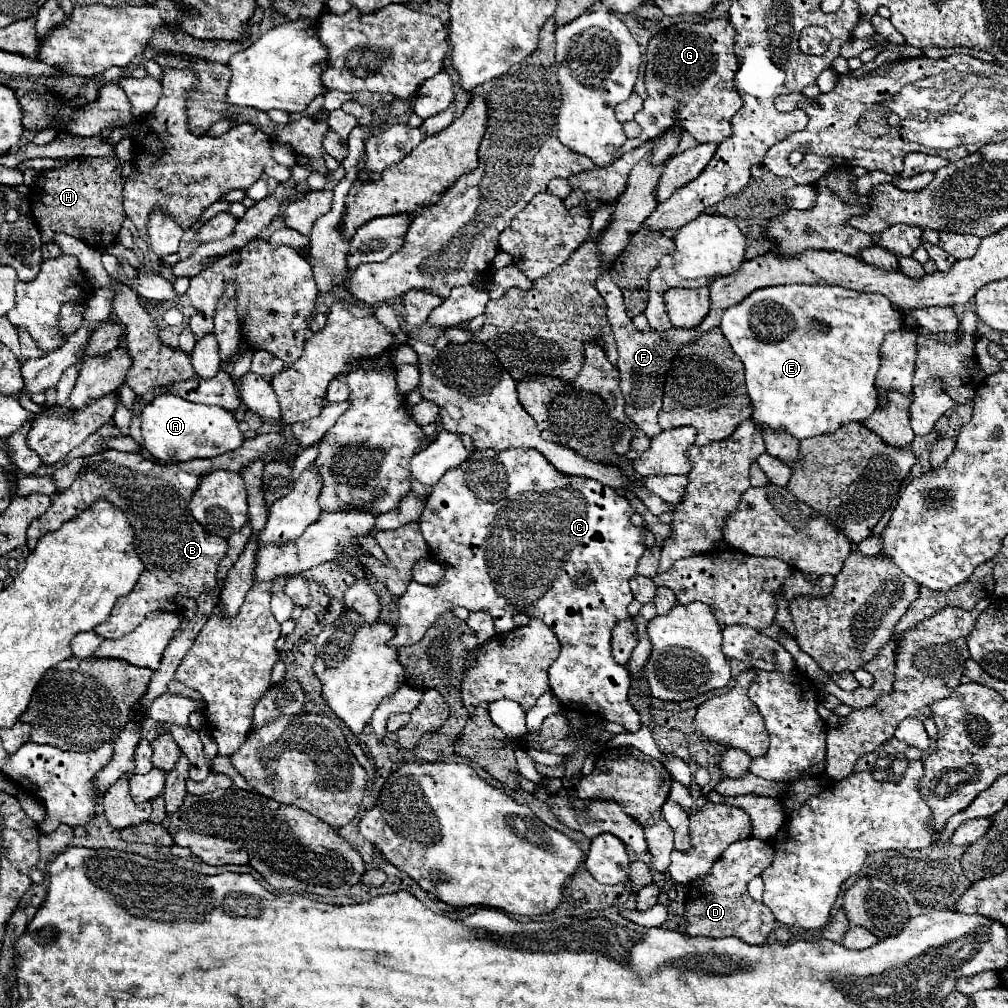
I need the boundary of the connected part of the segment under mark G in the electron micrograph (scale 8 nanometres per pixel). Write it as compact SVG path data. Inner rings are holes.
M711 19L707 23L679 21L669 29L659 31L649 41L645 53L645 89L649 97L643 101L639 115L635 115L641 133L639 137L625 141L621 155L659 137L673 125L675 117L681 121L681 127L697 139L697 143L721 143L727 139L731 135L731 117L743 107L733 83L739 67L733 47L735 29L727 19Z

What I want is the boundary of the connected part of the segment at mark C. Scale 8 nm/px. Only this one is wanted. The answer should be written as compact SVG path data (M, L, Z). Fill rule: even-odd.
M477 449L473 451L463 467L453 467L451 471L447 471L447 475L443 475L439 479L439 483L431 489L429 497L427 497L427 505L419 517L419 525L421 525L421 533L423 539L427 541L429 547L429 555L431 559L439 561L439 565L443 565L445 575L443 575L443 583L439 583L439 587L431 587L431 585L421 585L411 581L407 591L403 593L403 597L399 599L399 619L397 619L397 635L391 639L391 645L401 647L401 645L413 645L417 643L427 629L435 623L435 617L439 617L443 611L453 611L457 607L465 607L468 611L487 611L493 615L493 623L495 623L495 633L507 633L515 629L513 617L517 613L525 613L529 617L541 619L559 639L561 643L561 655L557 657L557 661L551 665L549 669L549 683L551 683L551 691L553 695L561 701L561 705L569 707L569 709L581 709L583 713L599 713L601 717L605 717L607 721L619 723L623 725L629 733L635 733L641 729L641 719L639 713L633 709L633 705L627 699L627 691L631 685L631 677L625 665L615 663L613 655L611 655L611 629L615 627L617 621L623 621L629 617L627 613L627 605L633 601L633 593L629 589L629 579L635 575L637 569L637 561L641 559L643 551L647 549L643 543L643 533L647 531L647 527L635 527L631 523L631 515L635 513L633 505L619 495L613 487L609 485L601 485L599 481L587 479L587 477L571 477L571 475L563 475L559 473L539 451L535 449L507 449L507 451L495 451L495 449ZM579 575L589 575L591 583L587 587L575 587L573 579Z

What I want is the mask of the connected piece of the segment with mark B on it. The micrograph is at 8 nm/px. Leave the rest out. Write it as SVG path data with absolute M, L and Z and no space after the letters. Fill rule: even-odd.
M267 433L257 435L253 439L247 439L239 449L219 455L215 459L195 459L185 463L157 463L147 461L139 453L121 453L115 449L105 449L99 453L93 453L85 459L85 467L81 475L75 479L67 491L61 491L55 495L51 507L31 523L29 527L29 541L27 545L33 549L43 533L59 529L65 521L73 519L77 513L89 509L97 499L107 499L115 507L125 509L129 523L135 527L135 547L141 557L141 561L147 565L147 569L141 573L137 591L127 593L121 597L109 619L95 627L95 633L99 633L105 639L119 639L127 635L127 631L133 631L149 613L153 611L175 611L181 613L181 599L187 597L199 597L205 591L211 591L215 587L215 573L219 567L219 561L227 553L227 541L217 535L209 535L191 515L189 501L193 491L197 489L201 481L201 471L211 473L215 469L227 469L239 473L255 459L271 461L271 451L283 451L283 457L295 459L301 445L299 441L289 433ZM287 441L287 451L283 451L283 443Z

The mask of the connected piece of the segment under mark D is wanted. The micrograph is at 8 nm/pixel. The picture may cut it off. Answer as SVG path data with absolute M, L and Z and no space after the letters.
M749 837L737 841L725 849L725 853L715 861L709 875L693 879L687 889L687 903L683 915L683 927L691 937L739 937L749 945L761 945L767 941L771 929L775 927L775 917L762 902L755 901L748 893L749 881L771 863L775 851L767 841Z

